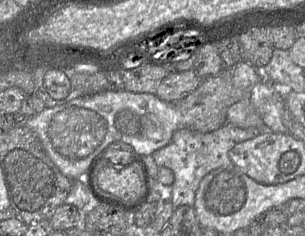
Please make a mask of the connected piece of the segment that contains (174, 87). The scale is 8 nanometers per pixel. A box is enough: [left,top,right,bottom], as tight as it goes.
[155,71,202,103]

